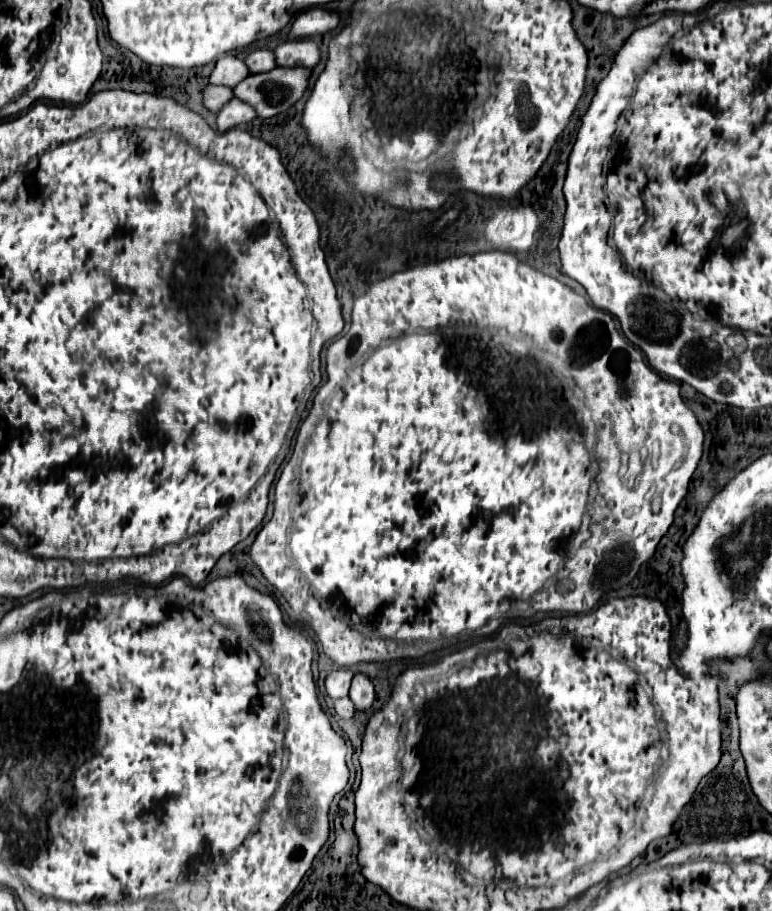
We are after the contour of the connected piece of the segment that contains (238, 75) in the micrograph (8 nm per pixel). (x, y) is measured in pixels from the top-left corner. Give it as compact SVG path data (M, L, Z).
M231 54L217 60L215 70L211 74L211 84L223 84L223 86L237 86L245 76L249 76L249 68L241 58L235 58Z

